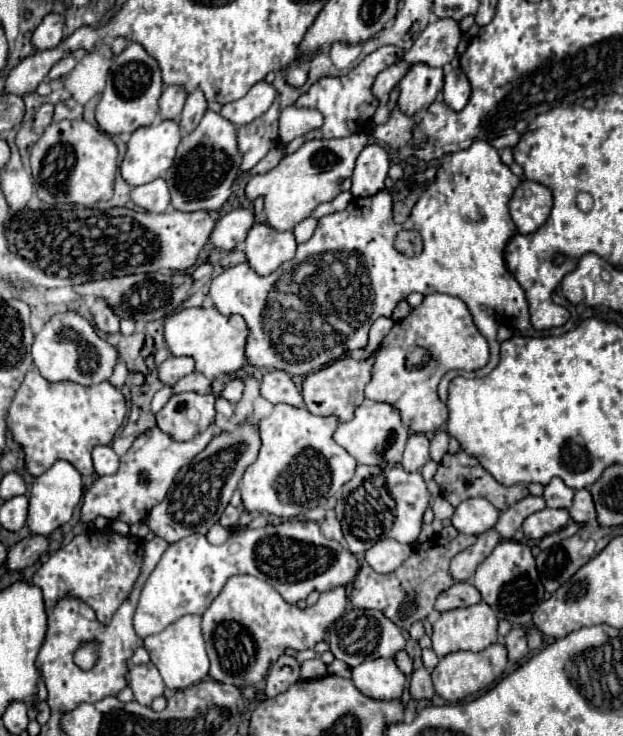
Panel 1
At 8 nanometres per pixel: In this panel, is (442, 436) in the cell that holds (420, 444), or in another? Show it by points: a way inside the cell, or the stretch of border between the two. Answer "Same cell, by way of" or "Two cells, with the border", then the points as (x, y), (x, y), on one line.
Two cells, with the border (430, 436), (431, 442), (429, 451), (431, 459)

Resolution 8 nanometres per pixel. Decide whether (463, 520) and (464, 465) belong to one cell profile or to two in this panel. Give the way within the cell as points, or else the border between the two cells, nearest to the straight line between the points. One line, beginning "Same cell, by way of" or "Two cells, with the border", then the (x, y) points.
Two cells, with the border (455, 507), (458, 506), (460, 502), (468, 500), (468, 498), (484, 497), (486, 498), (486, 500), (489, 500), (499, 511)

